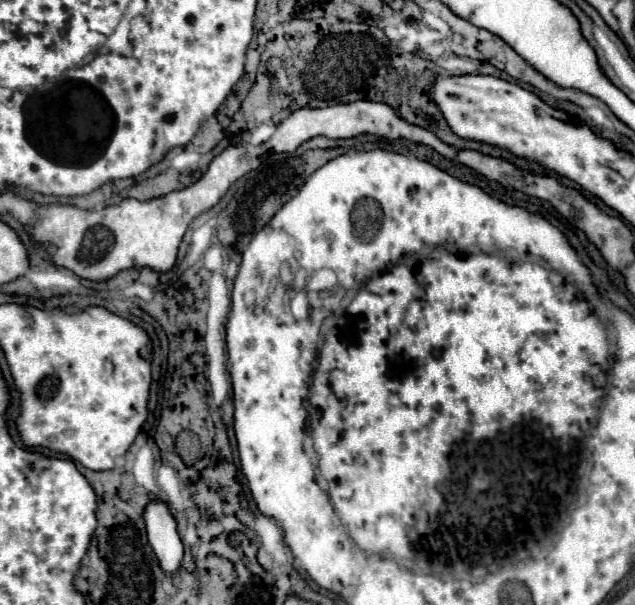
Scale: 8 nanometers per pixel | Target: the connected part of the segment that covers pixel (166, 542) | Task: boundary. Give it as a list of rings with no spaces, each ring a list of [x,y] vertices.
[[[162,500],[148,502],[144,510],[148,542],[160,560],[160,568],[170,576],[180,568],[182,540],[178,536],[178,522],[170,512],[170,506]]]

